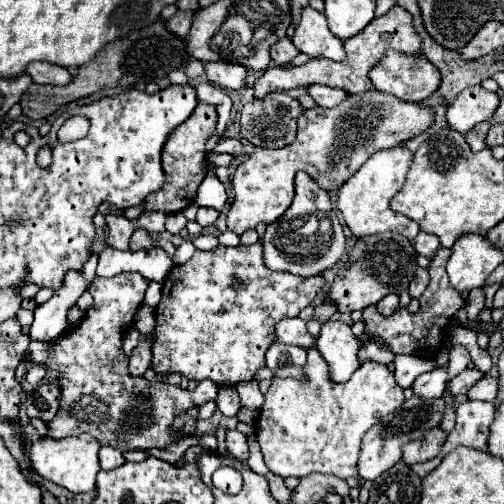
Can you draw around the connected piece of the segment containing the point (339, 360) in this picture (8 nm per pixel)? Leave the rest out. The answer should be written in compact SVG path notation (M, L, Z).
M328 320L320 326L316 348L330 366L334 382L346 382L360 366L358 350L360 340L354 336L352 326L342 320Z

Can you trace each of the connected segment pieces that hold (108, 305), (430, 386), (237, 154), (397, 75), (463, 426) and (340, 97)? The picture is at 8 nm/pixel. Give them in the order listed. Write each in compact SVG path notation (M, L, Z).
M124 274L122 280L120 276L96 278L90 286L94 304L86 310L84 320L74 330L56 340L30 342L26 354L30 354L34 362L44 362L60 374L60 410L48 424L48 438L78 436L86 432L102 446L112 446L122 454L166 448L180 440L180 432L172 432L174 418L196 404L196 394L198 402L206 402L206 398L202 398L206 394L200 394L198 388L190 392L176 384L150 382L144 376L132 376L128 372L128 356L122 350L122 336L132 328L148 284L150 280L140 274Z
M440 366L434 368L432 372L420 374L412 384L412 388L420 398L440 398L444 394L446 380L448 380L448 366Z
M222 138L212 154L232 154L234 158L244 158L244 144L234 138Z
M396 52L384 56L378 66L370 70L370 80L376 90L394 94L404 102L426 100L442 82L440 70L422 54L406 56Z
M468 400L468 402L460 404L456 408L456 426L448 434L440 454L436 458L424 462L424 464L412 466L412 470L424 478L456 446L468 446L468 448L474 448L474 450L486 450L486 446L488 446L488 426L494 420L494 412L496 412L494 402Z
M312 84L308 88L308 94L316 100L318 106L322 108L334 108L338 106L340 102L344 102L348 98L348 94L344 90L338 90L338 88L328 88L328 86L318 86L318 84Z

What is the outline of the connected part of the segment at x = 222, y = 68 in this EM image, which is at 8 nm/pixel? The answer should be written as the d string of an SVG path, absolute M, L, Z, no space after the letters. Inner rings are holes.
M208 62L206 64L206 76L212 84L220 88L232 88L232 90L246 90L246 68L240 64L230 62Z

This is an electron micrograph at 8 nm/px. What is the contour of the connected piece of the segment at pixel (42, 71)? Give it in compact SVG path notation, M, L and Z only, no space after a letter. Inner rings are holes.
M32 62L26 72L32 76L36 84L52 84L52 86L66 86L72 80L72 74L66 68L60 68L50 62Z

